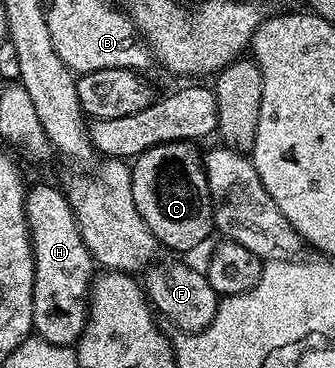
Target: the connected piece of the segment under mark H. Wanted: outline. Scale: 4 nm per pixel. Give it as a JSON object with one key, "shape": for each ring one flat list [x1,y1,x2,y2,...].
{"shape":[[36,184,24,193,24,209,28,219,28,229,32,239,32,253,34,254,34,314,32,326,39,339,51,344,75,345,84,328,88,325,88,302,94,279,94,261,82,234,78,230,78,222,74,210,70,206,67,195,60,192,52,184]]}

